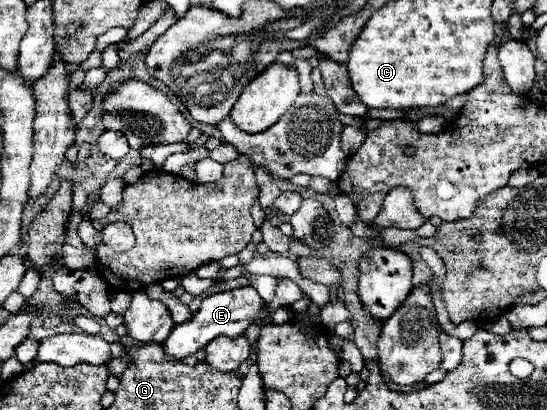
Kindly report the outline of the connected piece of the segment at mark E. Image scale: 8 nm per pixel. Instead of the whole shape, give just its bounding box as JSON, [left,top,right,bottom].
[163,286,265,360]

